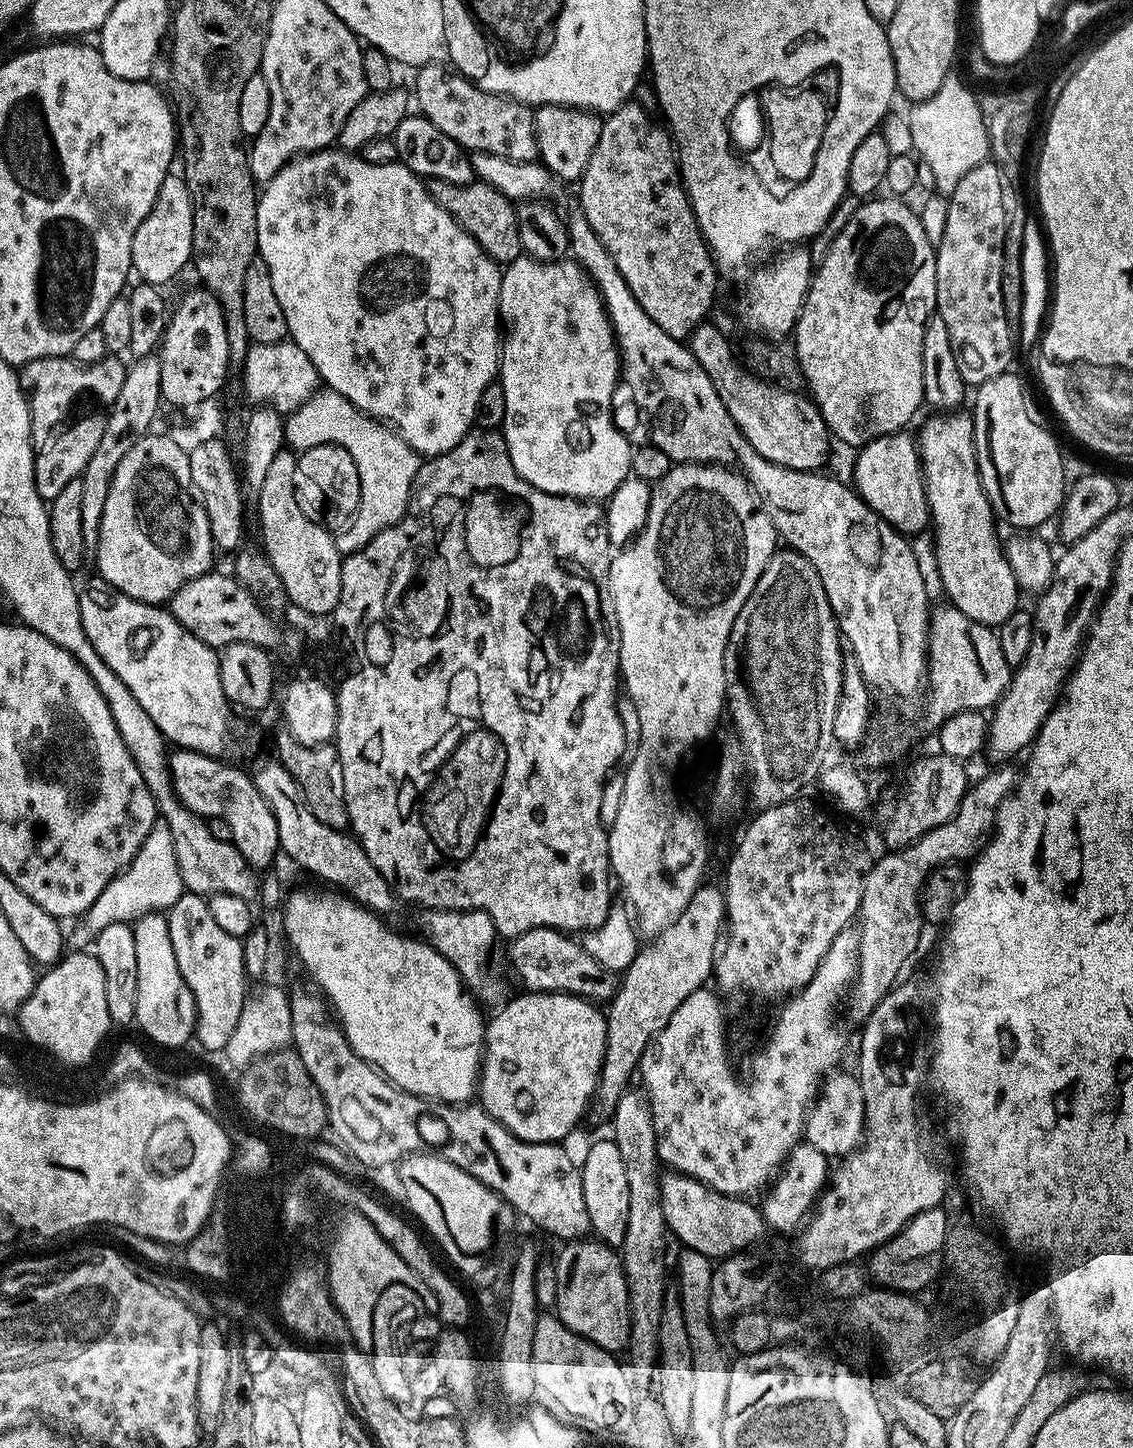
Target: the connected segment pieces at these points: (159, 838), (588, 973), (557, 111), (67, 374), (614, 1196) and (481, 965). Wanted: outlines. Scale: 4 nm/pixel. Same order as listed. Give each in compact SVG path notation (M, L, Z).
M163 818L157 819L150 834L146 834L138 854L134 854L132 861L108 883L106 890L94 898L94 906L87 908L79 917L80 928L67 933L67 947L87 949L97 934L106 930L106 926L132 924L141 920L147 912L164 912L172 908L185 891L182 874L178 874L178 858L174 858L174 837L170 834L170 826Z
M531 928L521 936L511 937L508 948L508 964L516 975L516 980L521 989L529 992L565 992L571 996L581 996L583 1000L593 1002L611 1001L618 987L617 973L606 970L606 966L598 966L594 958L590 958L588 951L584 949L583 943L571 935L559 932L557 928Z
M542 104L533 111L534 130L536 131L536 155L539 163L552 171L557 181L579 181L586 170L586 162L590 162L590 154L594 154L594 146L598 146L598 138L602 134L603 119L597 113L588 112L585 108L571 108L561 104Z
M109 354L93 364L79 364L72 359L71 355L67 355L38 358L34 362L23 365L18 375L20 388L24 392L24 397L28 399L33 445L47 444L57 429L73 415L71 414L72 407L83 396L93 396L94 399L101 400L104 406L111 406L118 398L119 392L122 391L122 382L128 373L125 361L120 360L123 359Z
M615 1139L596 1140L584 1156L580 1168L582 1178L582 1198L586 1198L586 1210L590 1214L591 1231L603 1243L609 1246L620 1246L624 1243L628 1211L630 1210L630 1190L626 1182L626 1166L622 1154L618 1154Z
M430 908L419 913L420 928L425 932L427 943L454 966L454 970L464 981L464 987L477 1001L492 1000L496 996L496 978L488 965L488 955L492 952L492 943L498 940L494 922L484 912L459 912Z

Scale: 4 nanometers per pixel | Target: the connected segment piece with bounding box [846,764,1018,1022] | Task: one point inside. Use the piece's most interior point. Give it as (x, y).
(889, 921)

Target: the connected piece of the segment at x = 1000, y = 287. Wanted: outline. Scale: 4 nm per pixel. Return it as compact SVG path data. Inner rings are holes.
M985 162L974 166L958 186L948 196L948 213L946 214L946 230L942 234L942 242L935 245L936 250L936 310L935 315L946 322L946 330L950 333L950 346L954 350L954 358L958 362L958 374L962 374L965 385L979 386L984 384L990 378L998 378L1003 372L1009 371L1012 364L1012 344L1014 348L1014 324L1008 321L1008 304L1004 301L1004 267L1021 259L1022 245L1024 243L1024 226L1026 217L1024 217L1024 204L1020 201L1020 196L1016 193L1017 185L994 162Z

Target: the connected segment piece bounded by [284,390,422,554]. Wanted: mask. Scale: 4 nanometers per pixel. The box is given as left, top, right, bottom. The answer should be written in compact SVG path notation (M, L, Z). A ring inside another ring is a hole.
M318 390L307 400L303 400L293 412L287 413L284 421L284 439L287 447L292 450L337 444L348 451L350 458L354 458L354 466L358 466L360 479L360 505L351 524L335 537L336 549L342 554L356 552L366 547L378 533L394 527L404 517L404 511L408 508L408 499L412 496L412 483L422 460L418 453L400 437L395 427L360 412L358 406L354 406L342 394L331 390Z

